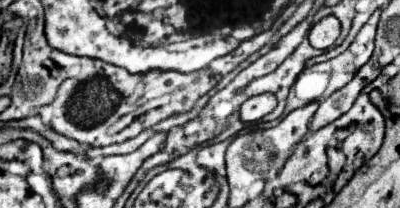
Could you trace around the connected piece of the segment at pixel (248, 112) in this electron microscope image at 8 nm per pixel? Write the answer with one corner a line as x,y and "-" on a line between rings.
273,94
253,96
241,106
241,120
243,122
257,122
263,116
267,116
275,106
277,106
277,98

